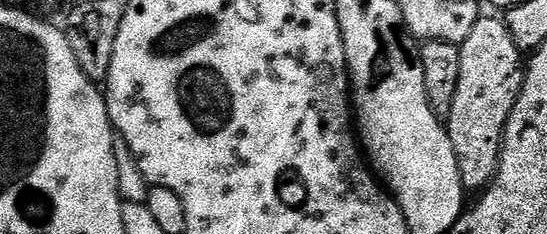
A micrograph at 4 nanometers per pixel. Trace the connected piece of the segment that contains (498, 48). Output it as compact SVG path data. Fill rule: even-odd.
M481 16L474 31L470 31L470 39L466 39L460 46L460 54L462 55L462 72L458 74L458 95L454 95L450 115L446 118L446 128L450 135L450 143L454 143L454 155L458 159L458 171L465 190L483 191L496 178L496 172L500 166L500 150L504 143L504 129L508 126L516 100L520 97L526 65L507 25L499 16Z

